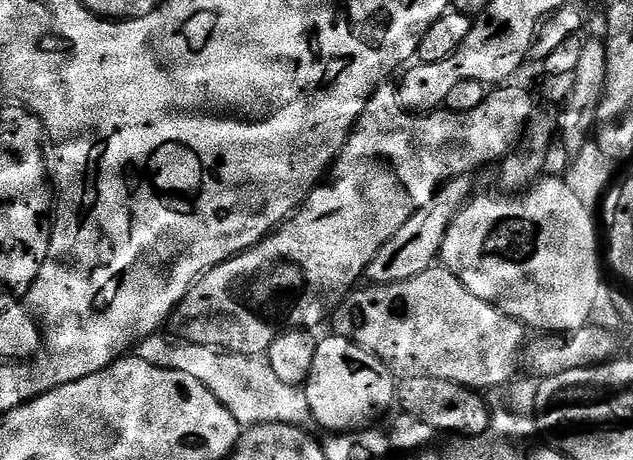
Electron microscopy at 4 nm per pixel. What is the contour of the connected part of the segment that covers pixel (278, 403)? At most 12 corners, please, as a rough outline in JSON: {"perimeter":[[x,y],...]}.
{"perimeter":[[156,334],[137,354],[197,378],[240,426],[315,424],[266,355]]}

